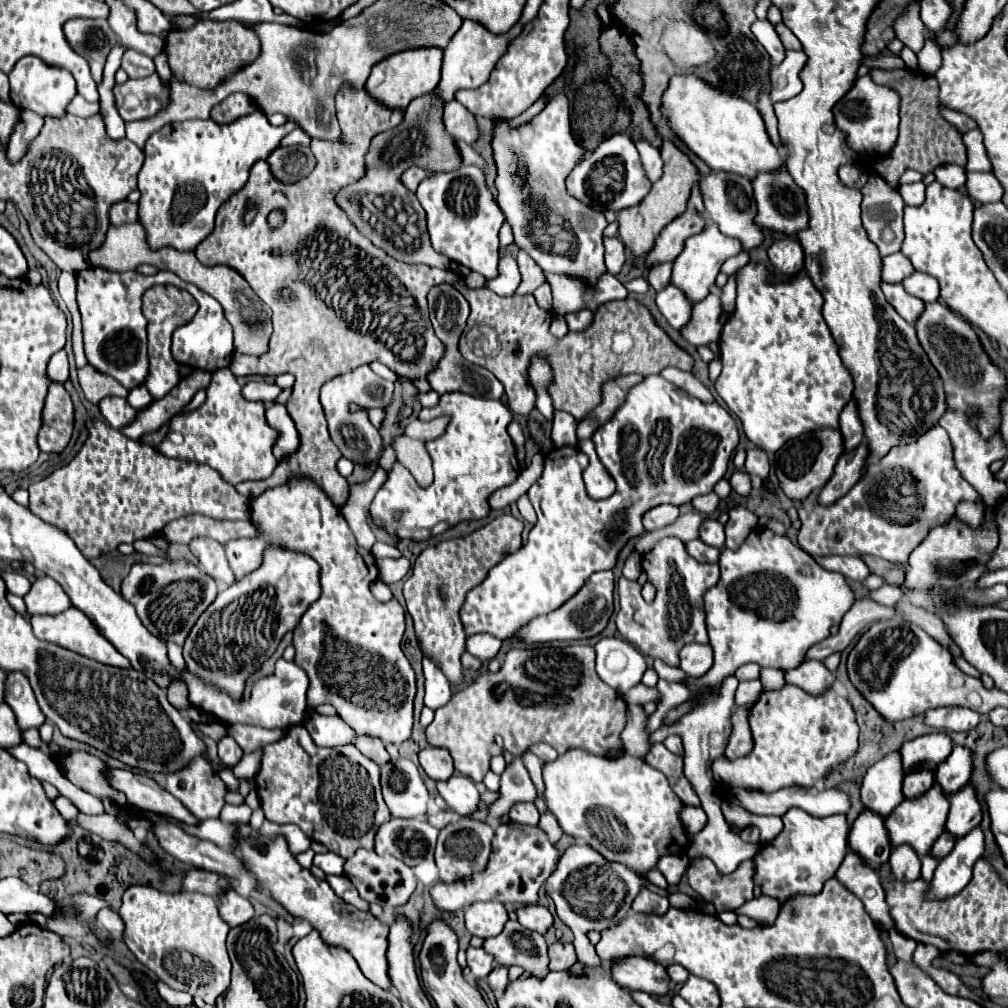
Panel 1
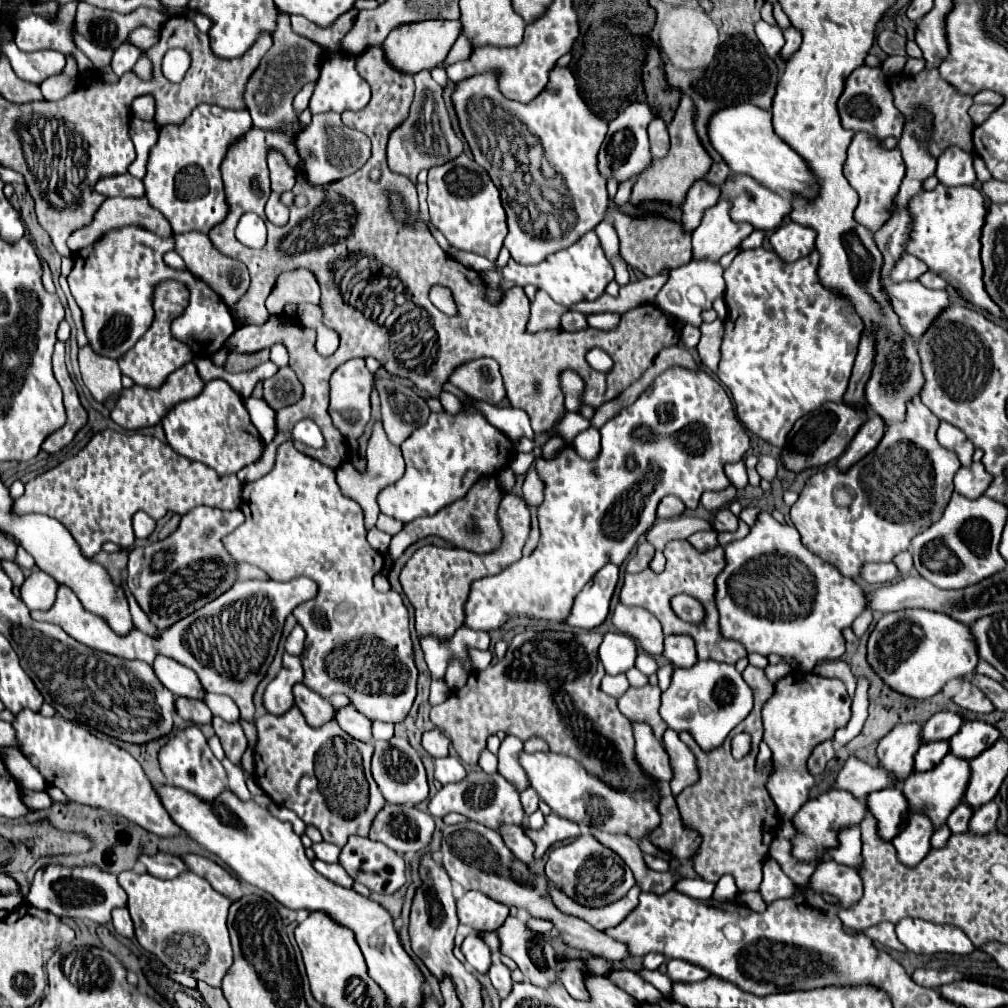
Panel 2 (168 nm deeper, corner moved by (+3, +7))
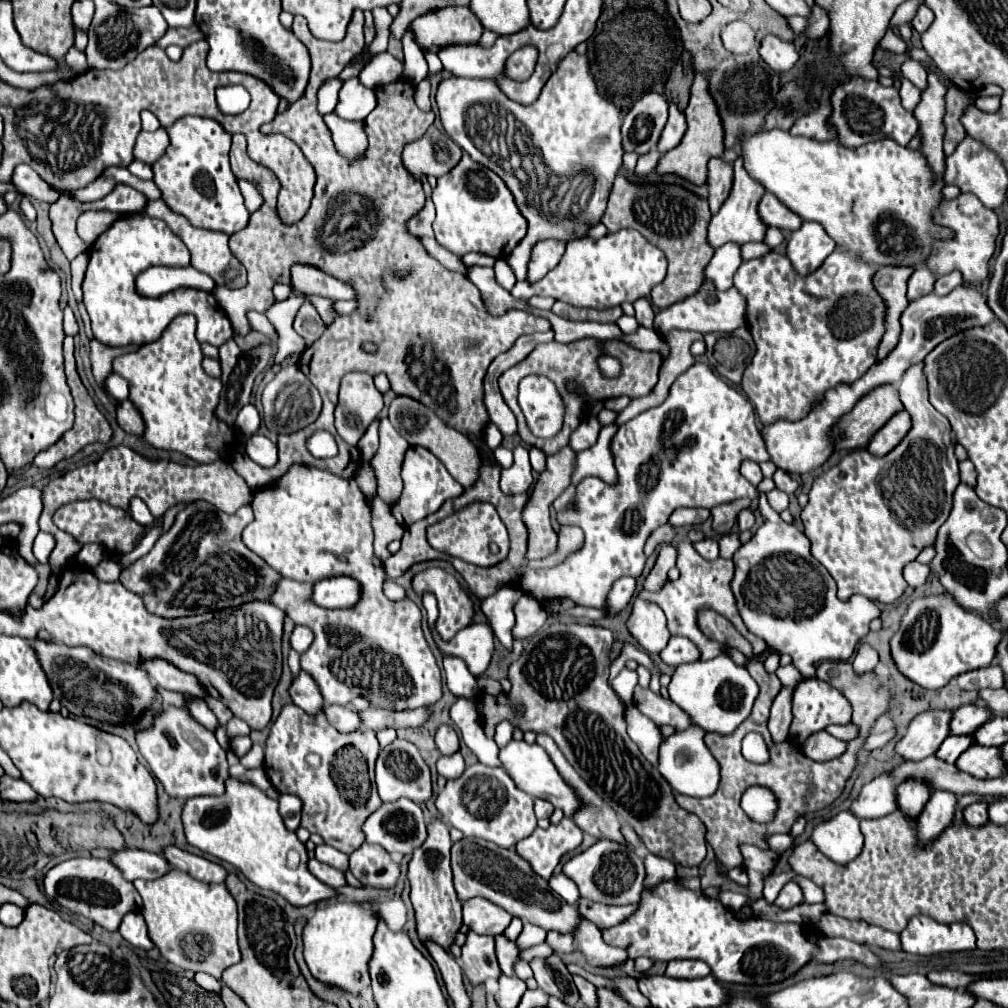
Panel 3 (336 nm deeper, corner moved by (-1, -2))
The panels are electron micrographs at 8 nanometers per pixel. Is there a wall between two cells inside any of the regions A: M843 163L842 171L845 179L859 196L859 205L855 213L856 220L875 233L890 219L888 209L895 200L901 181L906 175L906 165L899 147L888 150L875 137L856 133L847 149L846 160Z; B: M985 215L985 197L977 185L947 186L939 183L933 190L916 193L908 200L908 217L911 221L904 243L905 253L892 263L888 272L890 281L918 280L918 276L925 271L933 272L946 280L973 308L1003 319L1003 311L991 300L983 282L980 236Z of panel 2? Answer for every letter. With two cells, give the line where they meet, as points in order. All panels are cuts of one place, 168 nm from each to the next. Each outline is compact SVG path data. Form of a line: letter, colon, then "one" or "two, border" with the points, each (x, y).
A: one
B: two, border (905, 253), (908, 252), (918, 257), (928, 270)

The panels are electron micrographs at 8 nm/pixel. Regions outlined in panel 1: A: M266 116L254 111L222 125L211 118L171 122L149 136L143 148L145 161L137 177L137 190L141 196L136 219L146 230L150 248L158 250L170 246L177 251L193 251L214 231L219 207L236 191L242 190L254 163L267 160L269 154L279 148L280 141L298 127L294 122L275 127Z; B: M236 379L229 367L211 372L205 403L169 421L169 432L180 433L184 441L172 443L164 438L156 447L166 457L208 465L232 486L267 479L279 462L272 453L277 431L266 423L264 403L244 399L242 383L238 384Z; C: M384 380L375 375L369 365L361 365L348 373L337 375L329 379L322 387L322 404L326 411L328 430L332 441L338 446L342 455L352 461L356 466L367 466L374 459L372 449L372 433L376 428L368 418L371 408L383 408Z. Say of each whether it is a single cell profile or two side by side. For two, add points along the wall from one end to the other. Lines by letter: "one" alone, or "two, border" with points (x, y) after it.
A: one
B: one
C: one

